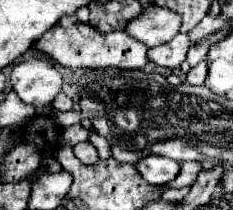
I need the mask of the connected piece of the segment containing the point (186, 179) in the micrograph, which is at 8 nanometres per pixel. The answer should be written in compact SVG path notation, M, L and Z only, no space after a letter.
M186 161L186 163L182 165L182 169L180 169L178 177L176 177L174 181L171 181L165 185L163 190L165 191L169 188L182 188L184 185L192 185L192 183L194 183L194 179L196 179L196 175L200 173L200 169L202 169L202 165L200 165L200 163Z

